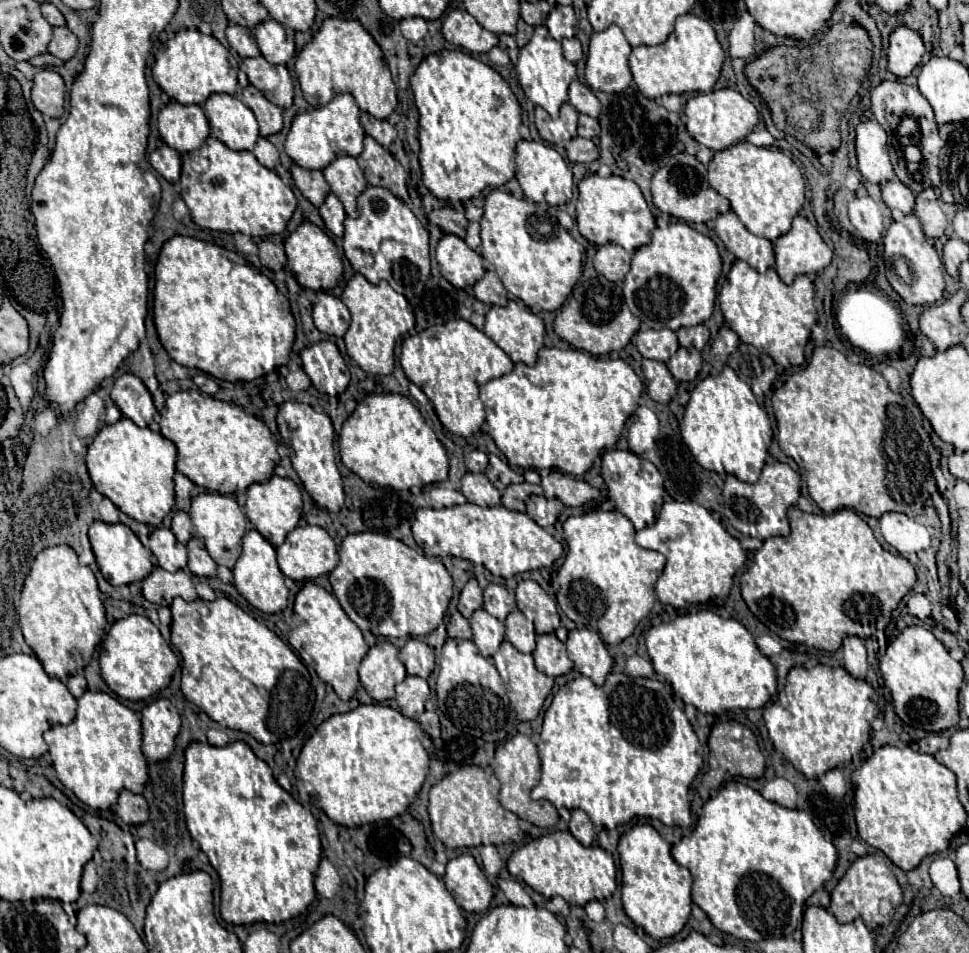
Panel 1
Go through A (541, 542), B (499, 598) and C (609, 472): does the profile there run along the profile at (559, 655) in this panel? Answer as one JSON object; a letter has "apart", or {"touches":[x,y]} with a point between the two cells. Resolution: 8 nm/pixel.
{"A":"apart","B":"apart","C":"apart"}

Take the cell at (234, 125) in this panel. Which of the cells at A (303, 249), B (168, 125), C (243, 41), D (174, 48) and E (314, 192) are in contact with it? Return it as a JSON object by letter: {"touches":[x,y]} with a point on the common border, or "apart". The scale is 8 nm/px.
{"A":"apart","B":{"touches":[206,118]},"C":"apart","D":{"touches":[218,92]},"E":"apart"}

